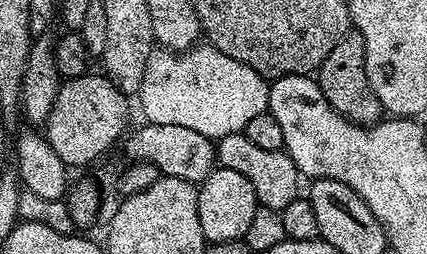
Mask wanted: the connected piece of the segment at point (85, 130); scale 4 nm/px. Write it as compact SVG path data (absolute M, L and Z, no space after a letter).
M87 74L66 80L44 123L46 140L68 166L90 164L100 159L118 139L118 143L123 139L127 131L126 104L128 97L104 74Z

